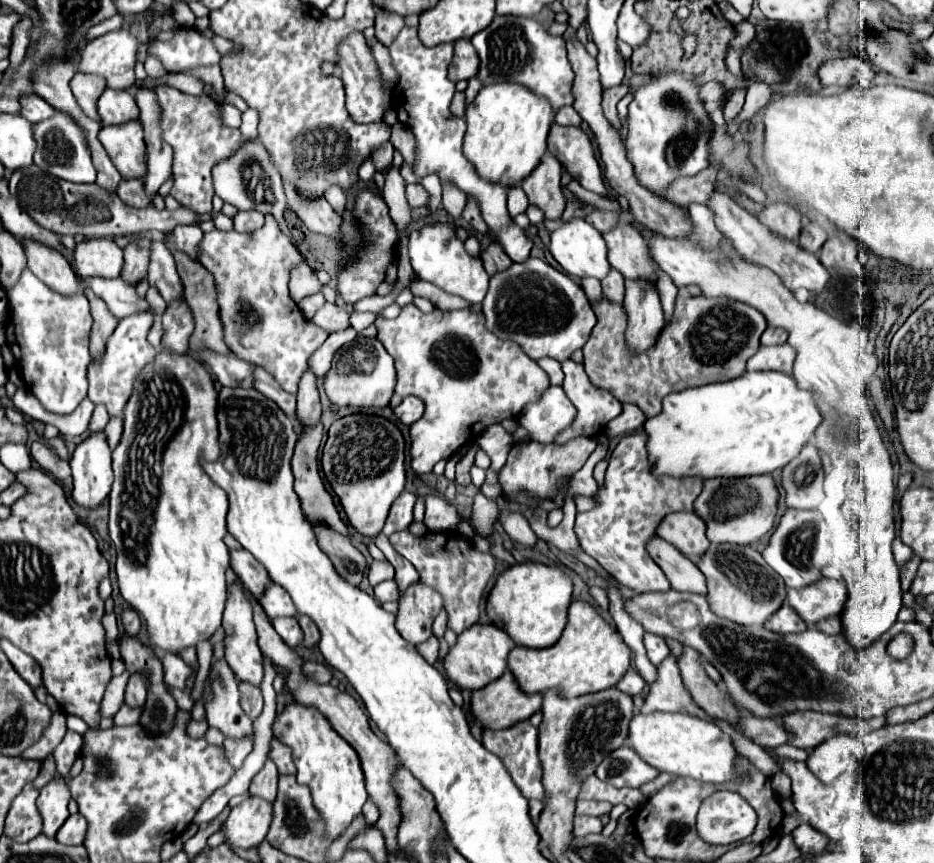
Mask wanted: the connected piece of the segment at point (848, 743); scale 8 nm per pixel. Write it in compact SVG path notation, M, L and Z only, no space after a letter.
M838 734L818 744L818 748L810 750L806 764L824 784L830 784L848 768L850 762L864 758L864 754L866 746L862 738L850 734Z

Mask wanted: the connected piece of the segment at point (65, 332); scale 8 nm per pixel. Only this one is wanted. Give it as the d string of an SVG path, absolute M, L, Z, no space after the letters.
M30 268L22 270L18 284L14 284L14 288L6 294L10 304L6 340L22 370L26 388L42 402L46 410L56 414L74 412L74 408L86 398L86 368L92 360L88 352L92 316L86 296L62 296L42 284Z

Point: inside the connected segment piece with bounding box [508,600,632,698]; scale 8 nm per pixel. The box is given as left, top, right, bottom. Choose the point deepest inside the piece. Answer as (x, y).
(591, 656)

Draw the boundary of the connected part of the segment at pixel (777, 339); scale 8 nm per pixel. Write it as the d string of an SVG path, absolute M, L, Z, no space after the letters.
M768 326L762 334L762 344L768 346L768 344L782 344L788 340L788 332L784 328L772 328Z

